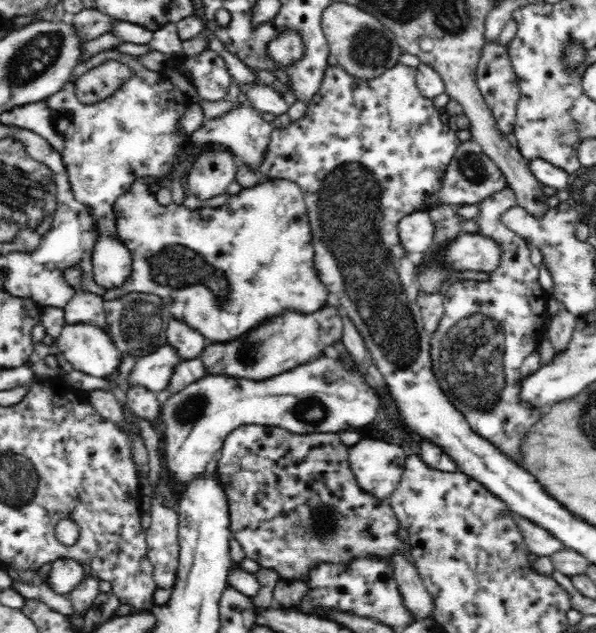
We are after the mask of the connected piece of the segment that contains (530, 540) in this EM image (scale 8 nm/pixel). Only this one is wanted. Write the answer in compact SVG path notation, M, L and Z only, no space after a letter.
M517 515L515 521L522 528L524 541L527 542L528 549L532 550L533 553L539 556L550 556L565 548L562 541L532 521Z

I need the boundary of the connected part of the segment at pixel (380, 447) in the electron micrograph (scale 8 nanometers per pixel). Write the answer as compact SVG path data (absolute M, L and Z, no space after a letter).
M374 434L374 436L363 436L359 442L348 447L348 452L349 465L359 485L376 498L388 500L400 482L407 459L402 447Z

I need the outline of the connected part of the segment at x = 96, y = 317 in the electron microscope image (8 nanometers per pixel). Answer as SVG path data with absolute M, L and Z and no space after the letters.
M78 292L63 309L66 323L92 323L98 327L106 327L104 302L98 294Z

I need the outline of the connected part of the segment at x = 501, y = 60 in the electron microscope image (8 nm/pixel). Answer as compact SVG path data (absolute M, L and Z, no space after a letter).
M498 39L485 44L480 60L477 62L476 83L486 105L496 119L500 131L504 133L504 136L512 133L517 113L517 102L520 100L520 88L506 46L500 45Z

